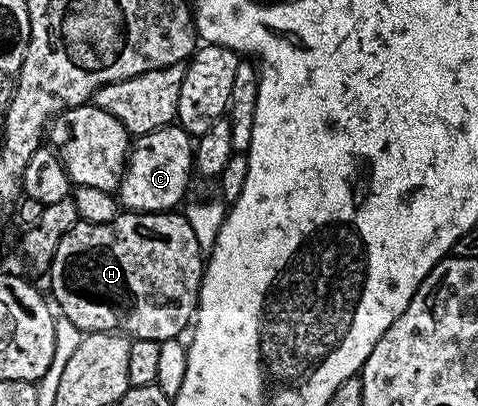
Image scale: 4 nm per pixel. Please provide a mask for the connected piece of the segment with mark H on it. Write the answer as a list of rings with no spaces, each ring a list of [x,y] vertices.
[[[120,211],[117,216],[112,219],[109,223],[89,223],[88,221],[78,220],[75,223],[75,226],[71,228],[70,231],[66,233],[66,235],[61,239],[61,243],[57,243],[57,251],[53,255],[53,259],[51,260],[51,268],[49,270],[49,276],[51,276],[51,293],[50,296],[53,298],[55,296],[54,304],[57,306],[58,312],[64,313],[69,319],[69,323],[73,323],[76,325],[78,329],[82,329],[84,334],[88,333],[122,333],[132,339],[153,339],[154,341],[168,341],[169,339],[173,339],[174,337],[179,337],[182,334],[182,329],[186,330],[188,326],[192,324],[196,308],[199,303],[199,288],[201,287],[201,283],[203,282],[203,271],[205,268],[205,252],[198,245],[196,232],[193,231],[193,228],[189,225],[189,220],[184,217],[184,214],[179,211],[168,211],[166,213],[133,213],[130,211]]]

